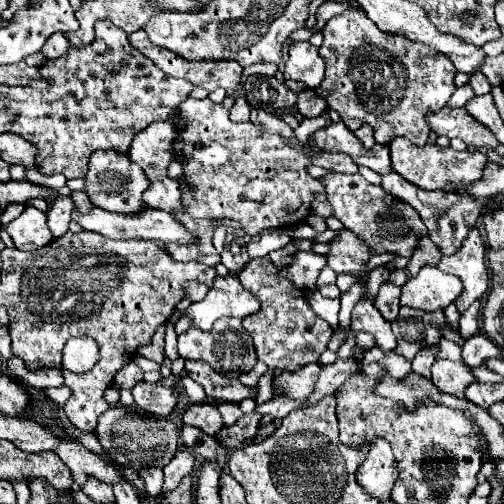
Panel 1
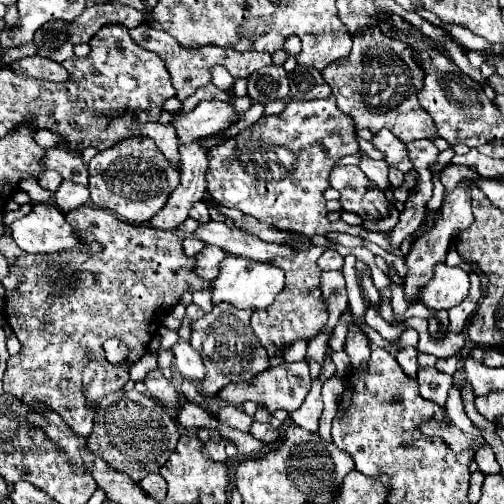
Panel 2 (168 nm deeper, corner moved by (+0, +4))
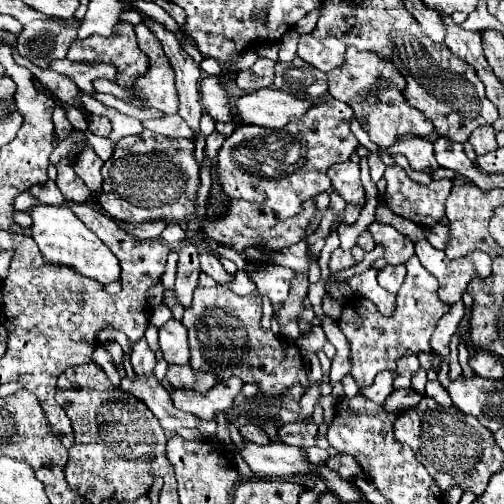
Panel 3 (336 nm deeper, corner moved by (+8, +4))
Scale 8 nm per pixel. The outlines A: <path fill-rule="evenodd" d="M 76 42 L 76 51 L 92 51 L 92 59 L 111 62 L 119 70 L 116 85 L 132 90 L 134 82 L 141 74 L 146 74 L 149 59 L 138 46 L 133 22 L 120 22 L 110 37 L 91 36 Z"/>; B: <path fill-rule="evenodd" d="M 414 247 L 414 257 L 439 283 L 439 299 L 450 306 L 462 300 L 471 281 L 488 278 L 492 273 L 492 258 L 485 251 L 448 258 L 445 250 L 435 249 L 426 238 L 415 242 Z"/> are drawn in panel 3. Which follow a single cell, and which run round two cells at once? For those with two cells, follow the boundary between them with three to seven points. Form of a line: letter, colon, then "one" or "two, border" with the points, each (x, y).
A: one
B: one

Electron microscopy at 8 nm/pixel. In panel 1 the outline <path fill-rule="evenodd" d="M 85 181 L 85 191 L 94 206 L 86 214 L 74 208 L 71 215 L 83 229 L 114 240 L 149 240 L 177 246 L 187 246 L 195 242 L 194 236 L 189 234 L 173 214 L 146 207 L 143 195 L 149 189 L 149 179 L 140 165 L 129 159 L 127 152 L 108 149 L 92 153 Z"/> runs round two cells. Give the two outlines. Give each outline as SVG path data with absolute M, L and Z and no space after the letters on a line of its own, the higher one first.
M108 149L92 153L85 181L85 191L95 207L118 214L138 214L146 207L143 195L149 189L149 179L140 165L129 159L127 152Z
M95 206L91 207L86 214L82 214L82 212L80 213L74 208L71 217L83 229L99 233L101 236L106 236L109 239L159 241L165 245L175 244L177 246L187 246L195 242L194 236L189 234L189 231L173 217L173 214L152 207L145 207L138 214L111 213L108 210Z

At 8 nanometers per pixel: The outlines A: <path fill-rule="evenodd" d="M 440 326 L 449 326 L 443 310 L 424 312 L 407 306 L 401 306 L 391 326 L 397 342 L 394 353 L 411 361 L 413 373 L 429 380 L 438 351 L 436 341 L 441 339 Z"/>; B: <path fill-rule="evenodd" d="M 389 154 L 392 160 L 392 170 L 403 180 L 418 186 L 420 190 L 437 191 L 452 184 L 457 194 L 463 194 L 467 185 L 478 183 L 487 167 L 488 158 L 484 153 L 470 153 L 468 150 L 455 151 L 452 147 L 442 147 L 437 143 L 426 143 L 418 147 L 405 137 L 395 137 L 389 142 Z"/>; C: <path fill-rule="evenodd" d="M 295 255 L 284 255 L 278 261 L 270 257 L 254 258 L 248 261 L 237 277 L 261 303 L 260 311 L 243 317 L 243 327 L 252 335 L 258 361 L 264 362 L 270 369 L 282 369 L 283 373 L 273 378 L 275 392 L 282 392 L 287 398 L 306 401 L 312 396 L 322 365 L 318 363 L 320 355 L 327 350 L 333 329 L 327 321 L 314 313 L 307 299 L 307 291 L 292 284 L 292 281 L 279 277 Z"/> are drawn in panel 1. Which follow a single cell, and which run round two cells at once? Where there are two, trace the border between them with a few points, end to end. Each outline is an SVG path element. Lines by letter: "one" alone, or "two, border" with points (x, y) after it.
A: two, border (435, 344), (425, 346), (411, 362)
B: one
C: two, border (317, 362), (304, 364), (291, 372), (283, 372)

